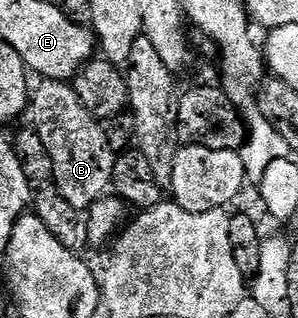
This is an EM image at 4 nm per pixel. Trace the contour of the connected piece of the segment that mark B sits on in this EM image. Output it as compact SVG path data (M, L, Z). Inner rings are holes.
M42 79L31 94L32 129L37 131L43 148L51 156L52 185L77 210L88 211L89 205L106 197L113 185L113 159L115 157L107 136L103 136L100 121L79 100L68 81Z

